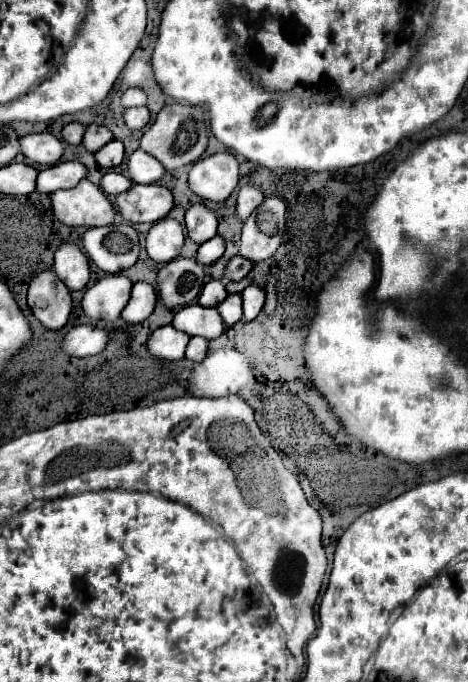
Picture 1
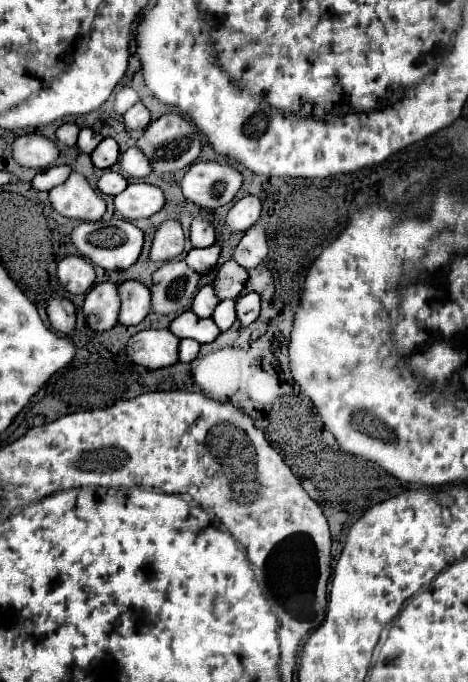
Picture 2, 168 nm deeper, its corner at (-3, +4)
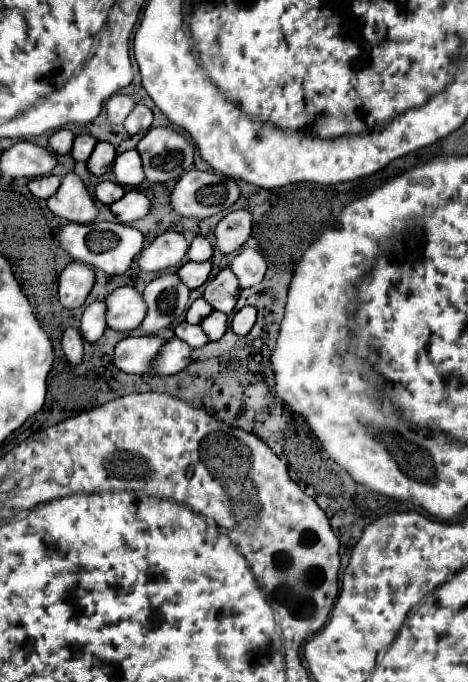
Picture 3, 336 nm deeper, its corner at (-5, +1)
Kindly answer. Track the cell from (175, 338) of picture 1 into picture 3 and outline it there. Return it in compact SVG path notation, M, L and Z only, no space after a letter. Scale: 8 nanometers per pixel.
M130 336L116 344L114 366L128 374L146 374L152 360L160 352L166 340L158 336Z

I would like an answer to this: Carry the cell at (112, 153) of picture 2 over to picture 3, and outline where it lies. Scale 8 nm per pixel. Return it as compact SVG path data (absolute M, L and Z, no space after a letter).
M98 142L92 156L88 158L88 170L96 176L102 176L106 172L112 170L114 166L114 158L116 158L116 150L112 144L108 142Z

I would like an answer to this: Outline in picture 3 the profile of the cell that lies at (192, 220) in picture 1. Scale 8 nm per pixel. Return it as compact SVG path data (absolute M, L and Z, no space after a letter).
M196 236L188 248L188 260L192 262L206 262L212 256L212 244L204 236Z

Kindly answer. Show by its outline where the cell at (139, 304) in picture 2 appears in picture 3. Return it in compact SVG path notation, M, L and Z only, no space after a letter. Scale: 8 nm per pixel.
M122 286L106 296L106 324L112 330L134 330L146 316L146 304L138 290Z

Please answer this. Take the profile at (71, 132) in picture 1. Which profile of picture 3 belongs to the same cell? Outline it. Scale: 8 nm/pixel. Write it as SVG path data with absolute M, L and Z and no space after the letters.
M58 130L50 136L50 150L54 154L68 154L74 142L74 134L70 130Z

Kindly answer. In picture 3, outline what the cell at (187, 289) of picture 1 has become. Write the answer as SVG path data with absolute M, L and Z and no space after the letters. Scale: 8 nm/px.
M162 274L154 278L142 290L146 302L146 318L140 324L140 330L146 334L156 334L162 328L168 328L172 322L182 318L188 310L190 290L180 282L178 274Z

